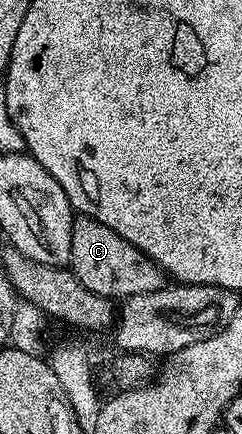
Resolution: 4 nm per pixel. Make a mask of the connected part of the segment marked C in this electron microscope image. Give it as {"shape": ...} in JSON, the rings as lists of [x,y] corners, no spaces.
{"shape":[[[78,214],[71,229],[71,257],[68,266],[78,281],[91,293],[105,299],[124,301],[130,295],[151,293],[166,286],[167,275],[154,259],[144,255],[131,241],[119,237],[115,229],[107,229],[92,215]]]}

